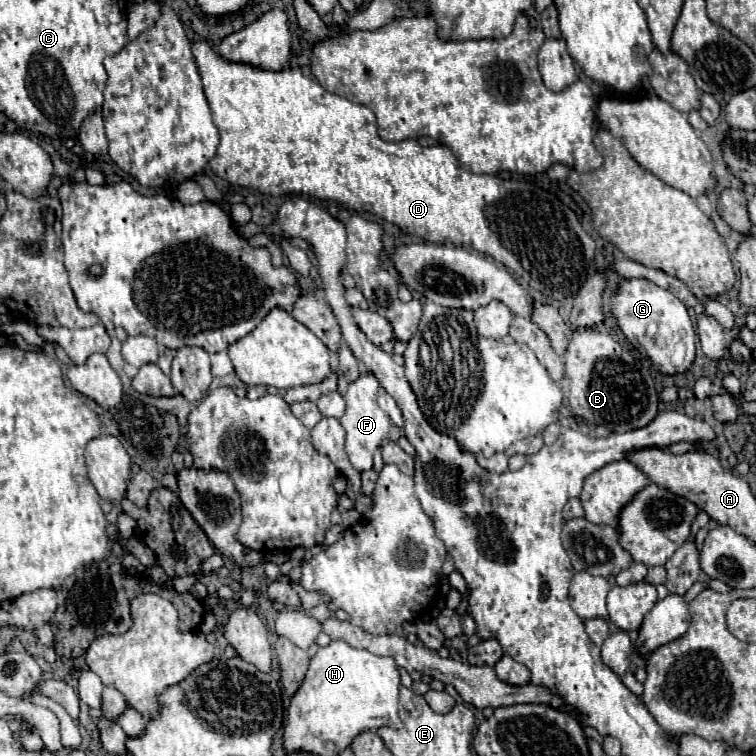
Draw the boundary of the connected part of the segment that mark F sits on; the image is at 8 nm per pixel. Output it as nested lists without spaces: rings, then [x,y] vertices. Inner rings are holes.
[[[362,373],[356,381],[348,385],[348,391],[344,395],[346,399],[346,413],[340,419],[342,427],[346,429],[346,453],[350,457],[350,463],[356,471],[370,471],[372,469],[372,455],[380,447],[380,443],[388,437],[390,431],[390,419],[388,415],[378,407],[378,389],[380,381],[372,373]]]

